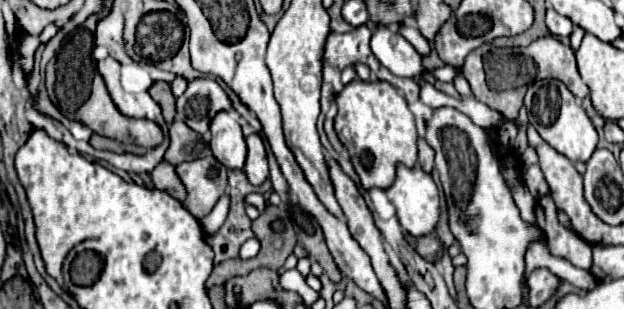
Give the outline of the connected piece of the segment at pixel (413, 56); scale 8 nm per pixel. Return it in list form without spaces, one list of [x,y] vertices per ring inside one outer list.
[[[376,27],[370,39],[370,47],[376,59],[394,75],[412,77],[412,79],[422,75],[424,81],[428,83],[434,81],[434,77],[426,73],[426,69],[422,67],[420,53],[400,33],[388,27]]]

